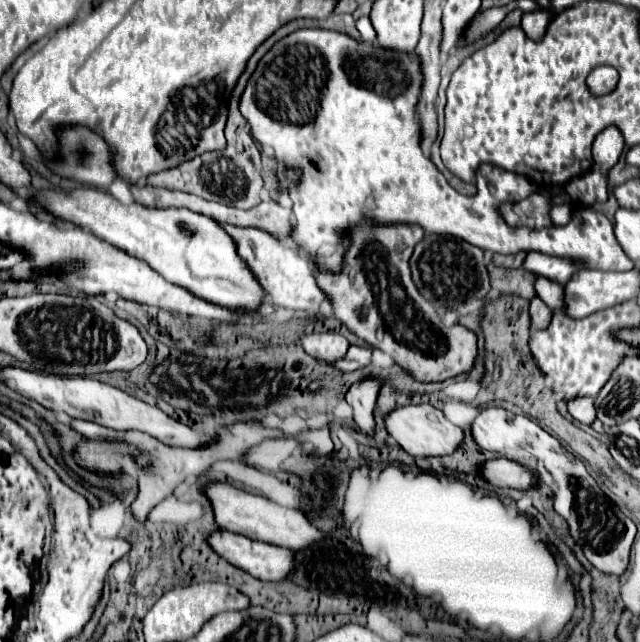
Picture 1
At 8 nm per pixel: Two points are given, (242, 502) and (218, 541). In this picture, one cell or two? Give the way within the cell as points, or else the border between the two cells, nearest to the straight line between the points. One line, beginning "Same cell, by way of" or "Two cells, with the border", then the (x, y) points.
Two cells, with the border (217, 529), (235, 532), (254, 540), (261, 540), (268, 544), (289, 548), (293, 551)

